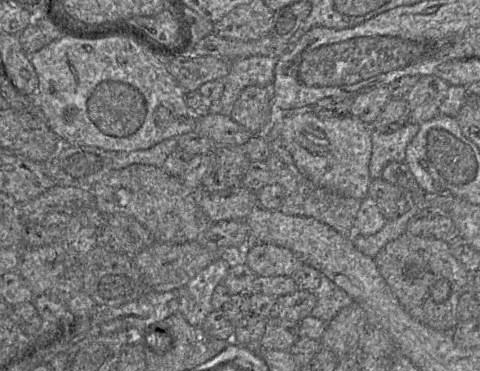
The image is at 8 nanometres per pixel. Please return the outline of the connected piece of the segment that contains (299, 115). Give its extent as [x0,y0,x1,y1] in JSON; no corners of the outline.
[281,108,372,200]

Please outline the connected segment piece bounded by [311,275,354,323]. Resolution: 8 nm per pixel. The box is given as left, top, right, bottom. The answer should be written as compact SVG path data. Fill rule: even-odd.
M322 275L319 286L313 291L316 305L311 315L325 323L329 323L353 299L328 277Z

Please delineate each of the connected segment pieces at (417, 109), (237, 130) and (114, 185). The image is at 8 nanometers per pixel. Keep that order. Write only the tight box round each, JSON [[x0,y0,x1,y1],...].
[[405,75,449,125],[197,111,253,146],[91,164,212,242]]

